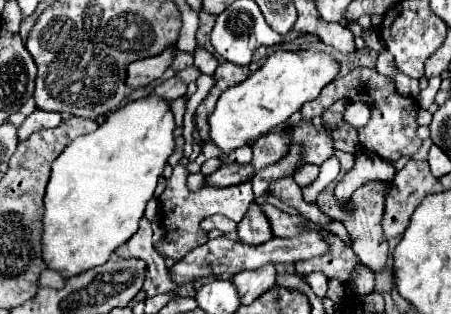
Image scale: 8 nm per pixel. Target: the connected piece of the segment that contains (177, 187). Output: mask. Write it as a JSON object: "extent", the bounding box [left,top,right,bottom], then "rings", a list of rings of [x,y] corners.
{"extent":[158,165,254,261],"rings":[[[176,165],[174,173],[164,189],[164,193],[160,195],[160,205],[162,205],[162,215],[164,215],[164,225],[166,225],[166,237],[164,241],[158,243],[158,251],[160,255],[172,257],[174,261],[182,259],[188,251],[192,251],[194,247],[202,245],[208,241],[206,231],[200,229],[200,221],[204,217],[222,213],[226,217],[230,217],[232,221],[240,221],[244,217],[244,213],[248,211],[250,201],[254,199],[252,193],[252,183],[240,183],[240,185],[232,185],[232,187],[212,187],[212,185],[204,185],[200,191],[190,191],[186,185],[190,171],[186,169],[186,165]]]}

